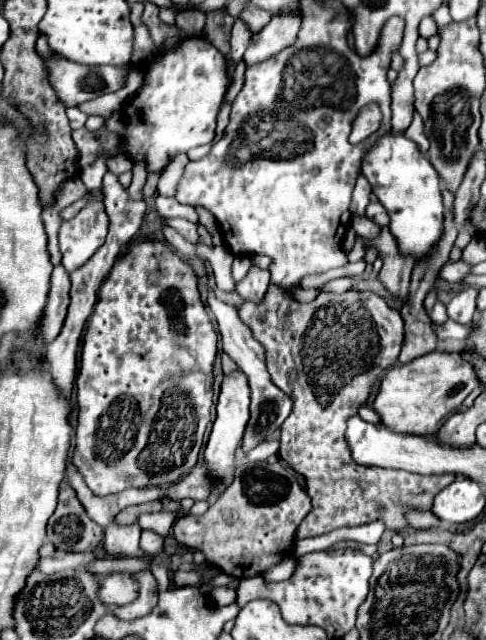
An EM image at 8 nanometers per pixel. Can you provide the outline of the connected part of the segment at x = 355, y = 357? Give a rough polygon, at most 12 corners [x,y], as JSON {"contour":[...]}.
{"contour":[[269,286],[239,316],[295,402],[279,456],[313,508],[295,538],[399,520],[455,480],[359,466],[347,418],[403,346],[373,292]]}

